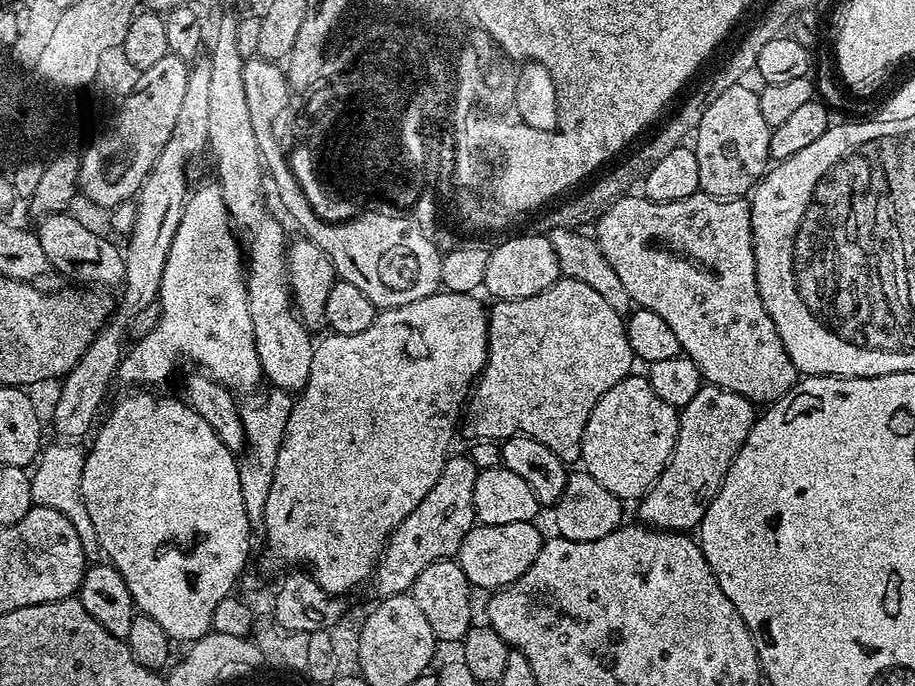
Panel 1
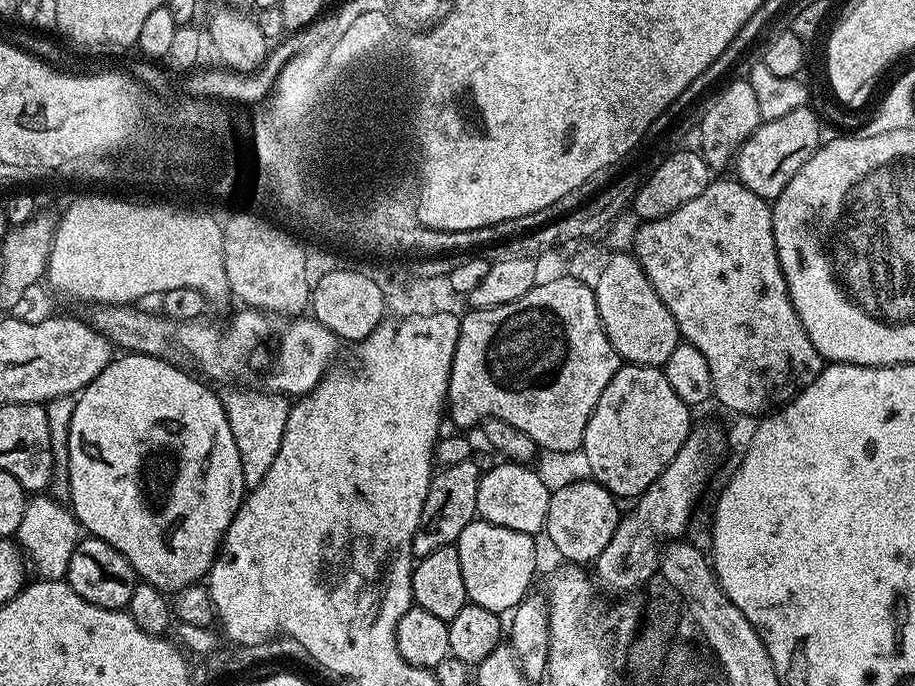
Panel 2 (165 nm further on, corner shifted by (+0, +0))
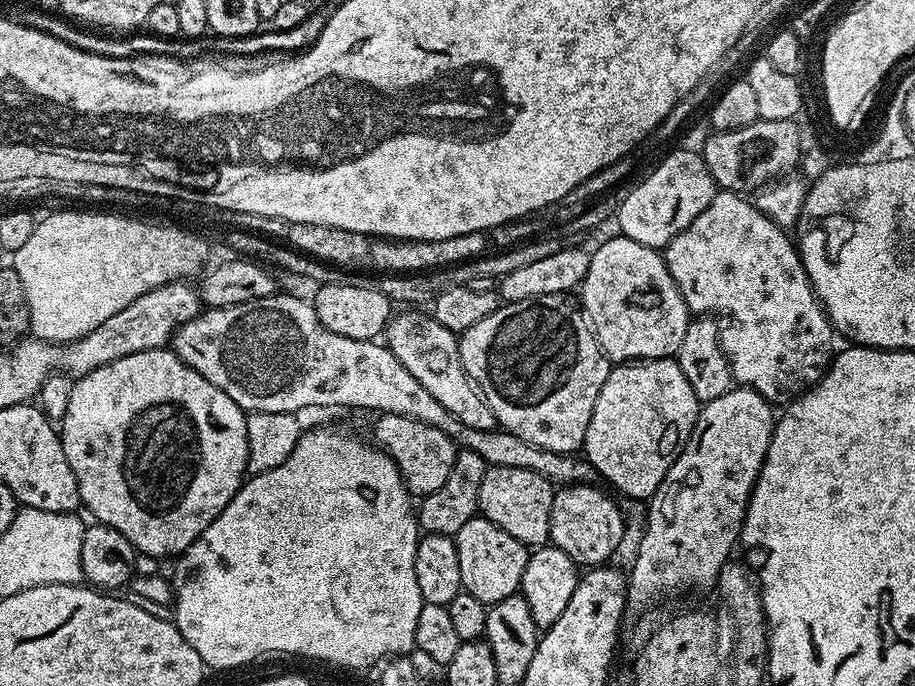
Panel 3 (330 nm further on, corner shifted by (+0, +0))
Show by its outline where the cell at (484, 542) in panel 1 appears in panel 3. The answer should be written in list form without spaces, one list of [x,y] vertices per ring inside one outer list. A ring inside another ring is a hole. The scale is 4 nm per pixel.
[[[477,514],[462,526],[462,530],[458,530],[454,539],[458,550],[458,570],[462,570],[460,586],[463,591],[474,594],[478,602],[489,606],[519,593],[530,552],[522,542],[518,542],[518,538],[510,538],[506,530]]]

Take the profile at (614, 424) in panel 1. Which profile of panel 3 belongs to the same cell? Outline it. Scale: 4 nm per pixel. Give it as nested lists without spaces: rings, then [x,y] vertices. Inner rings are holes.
[[[675,358],[617,363],[609,371],[606,382],[602,382],[602,390],[598,390],[598,402],[594,402],[594,414],[590,414],[590,426],[586,426],[583,455],[603,479],[605,476],[621,492],[621,497],[647,501],[682,454],[701,407]]]

